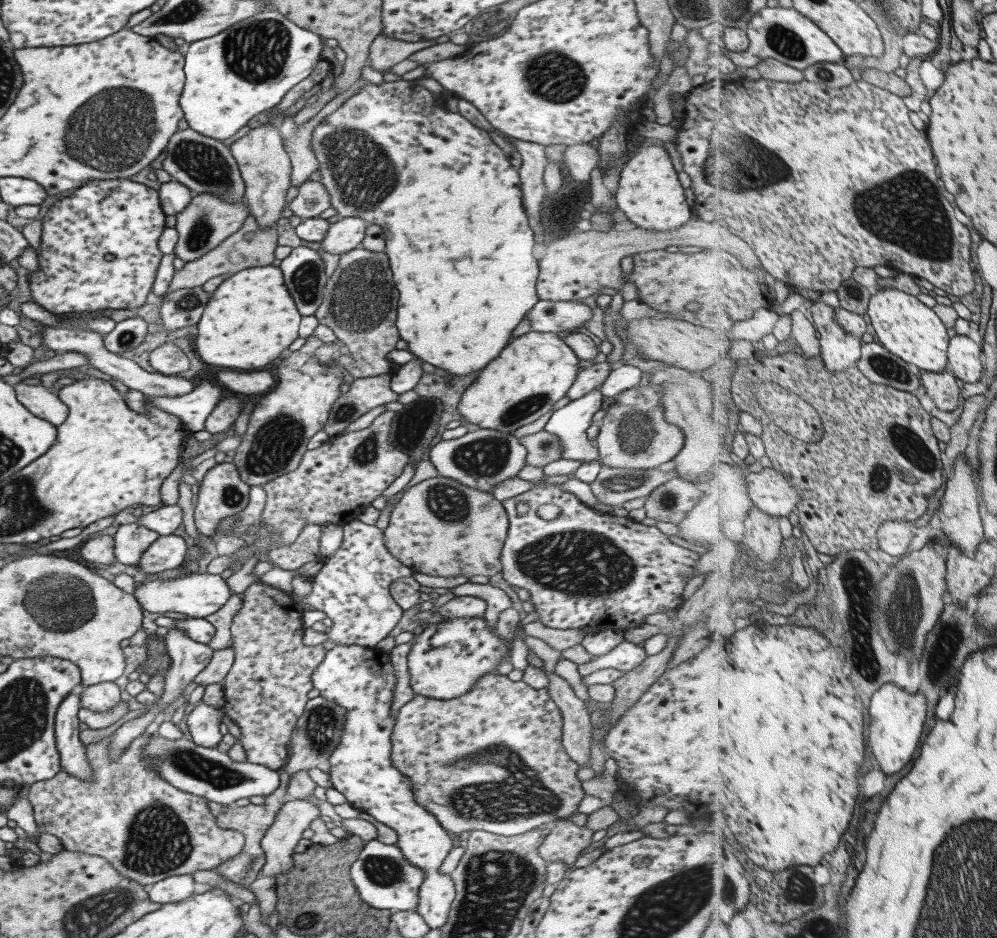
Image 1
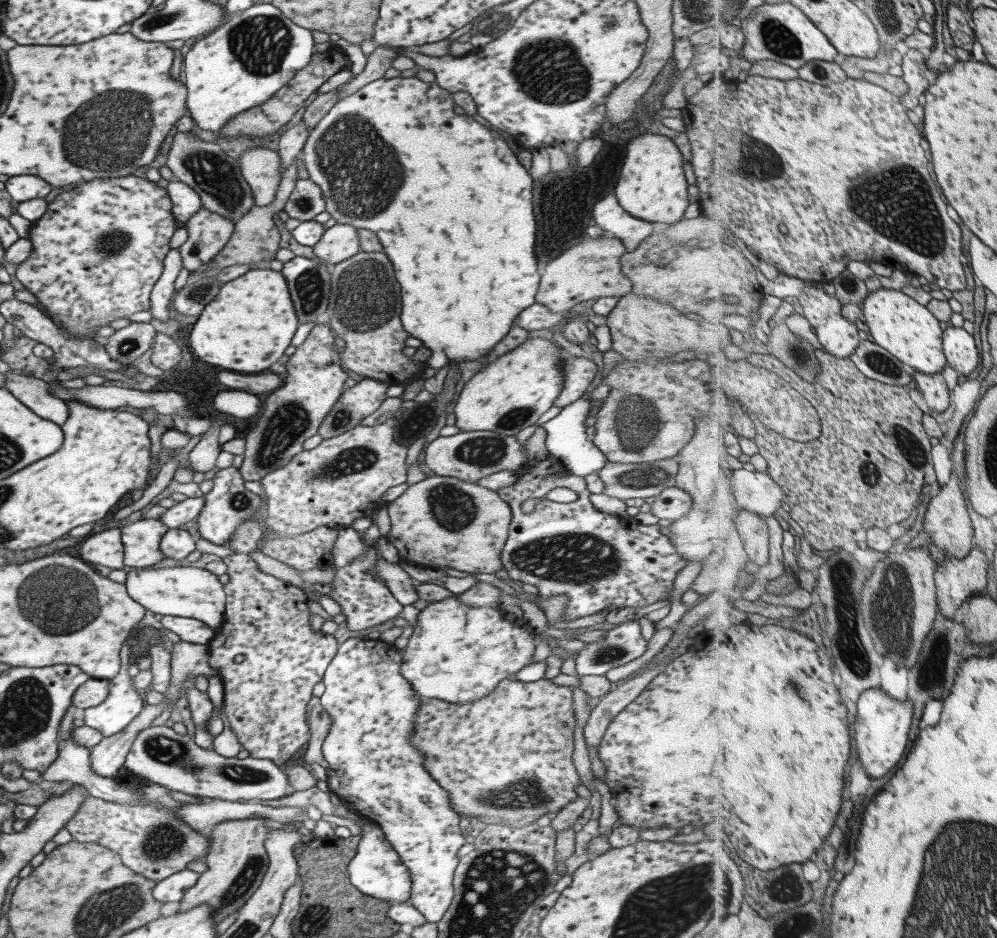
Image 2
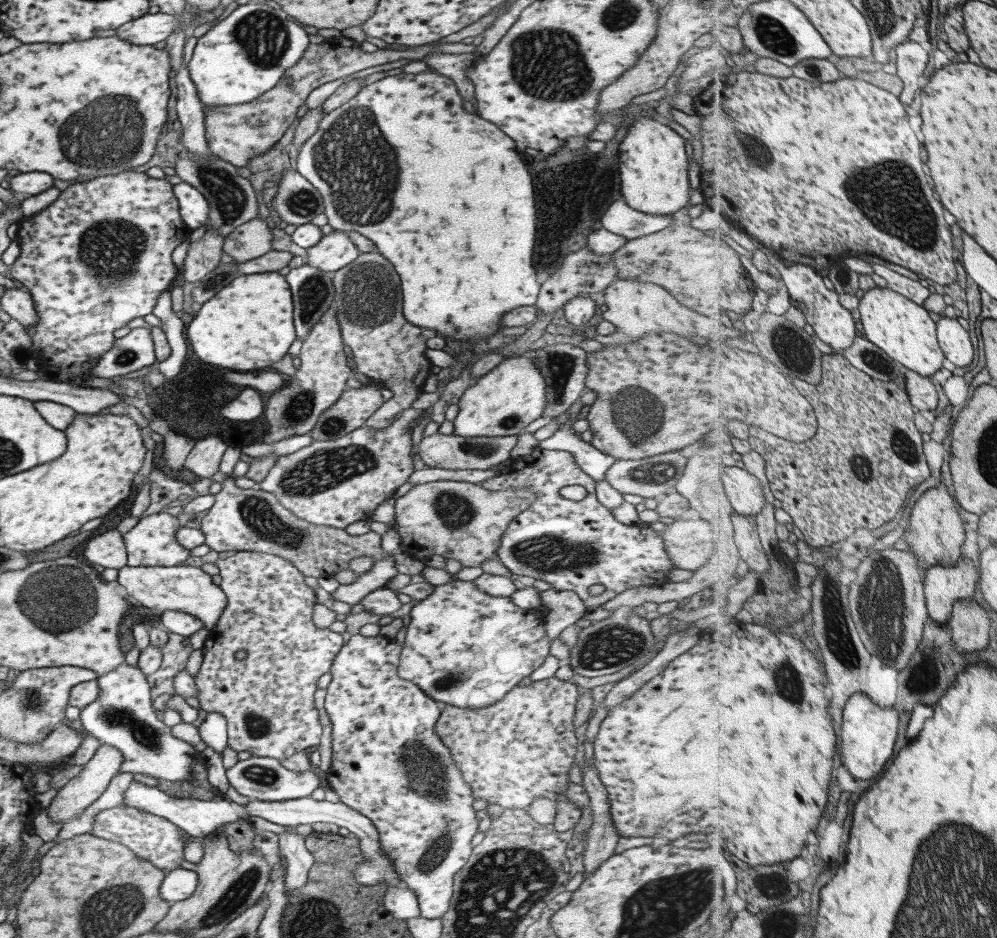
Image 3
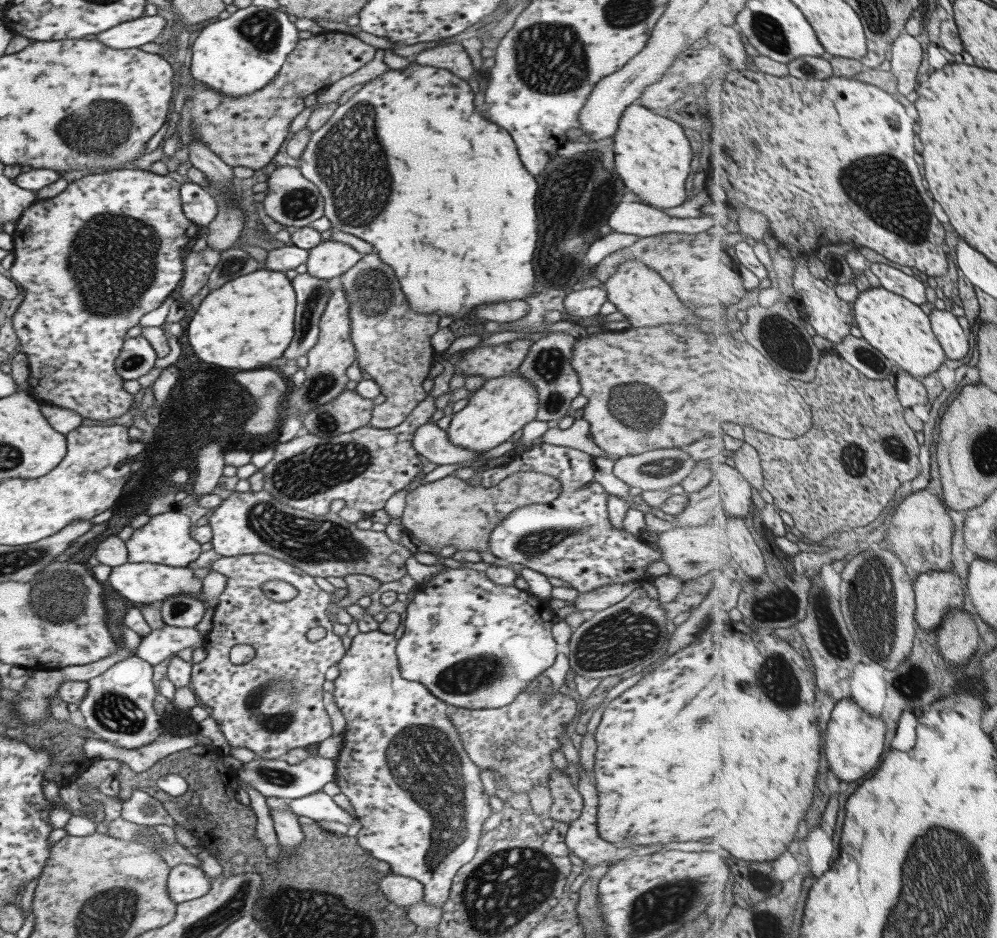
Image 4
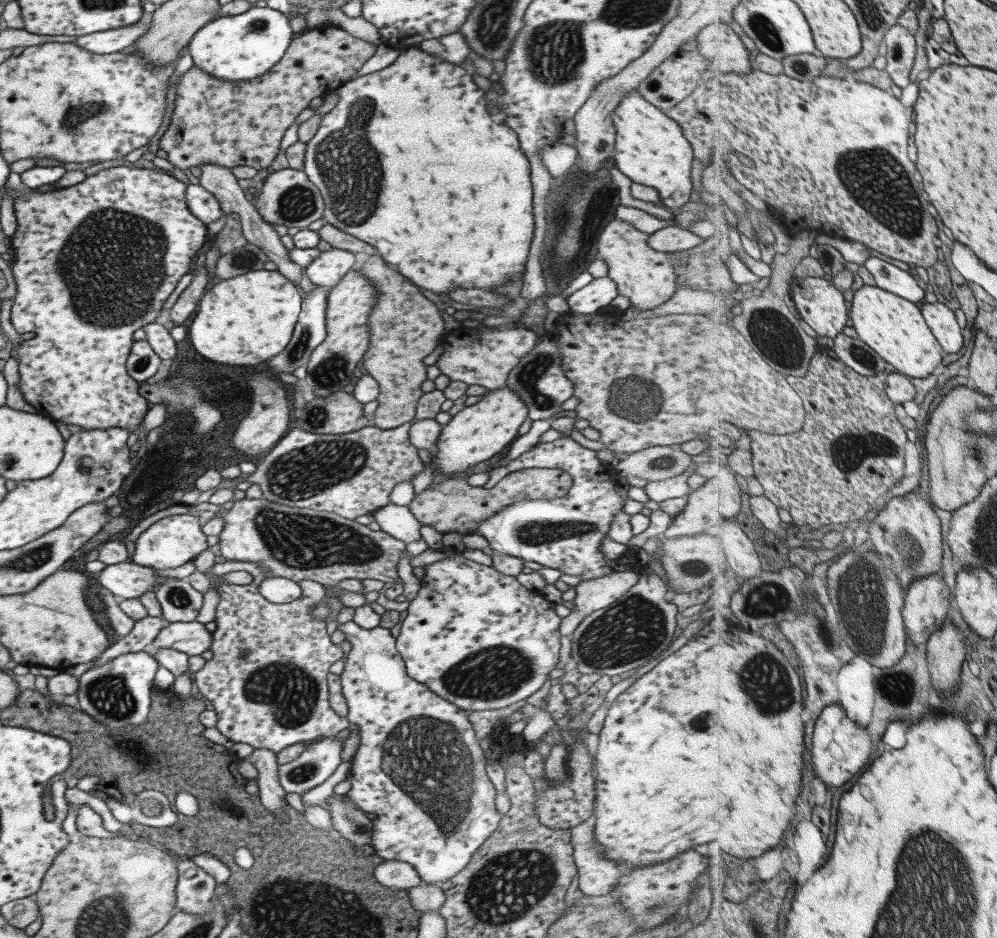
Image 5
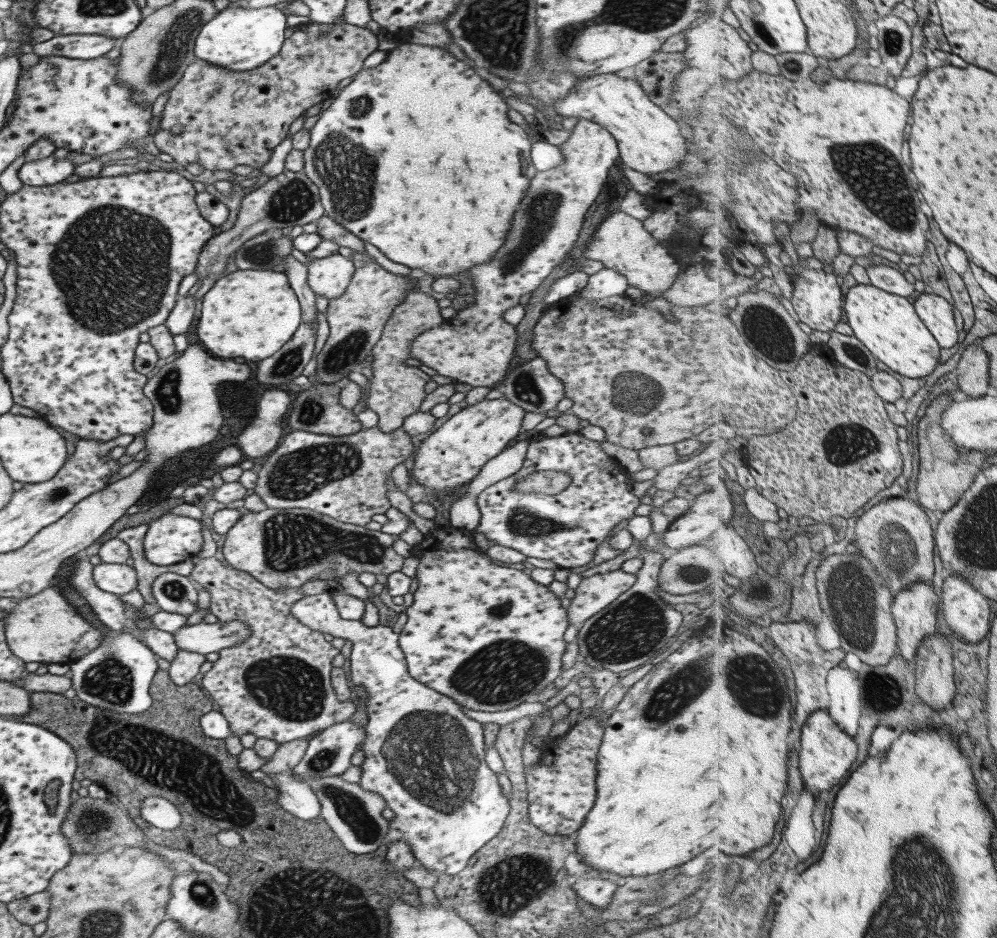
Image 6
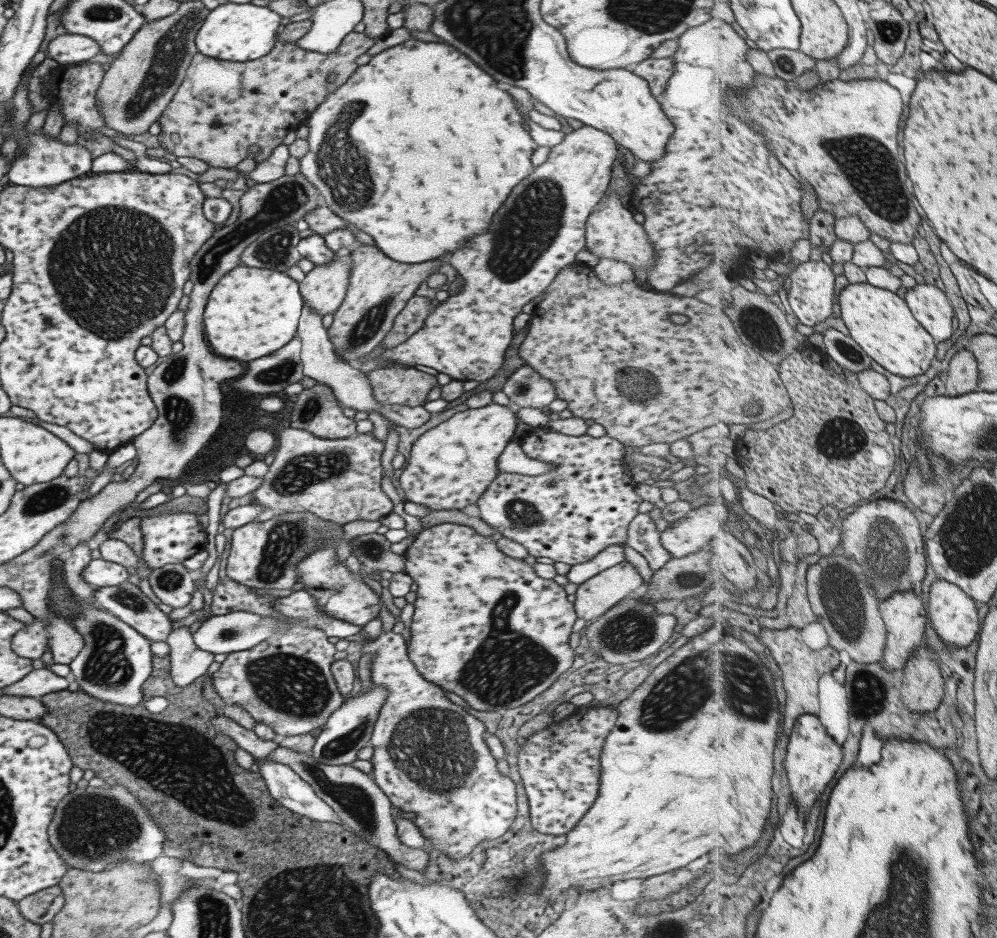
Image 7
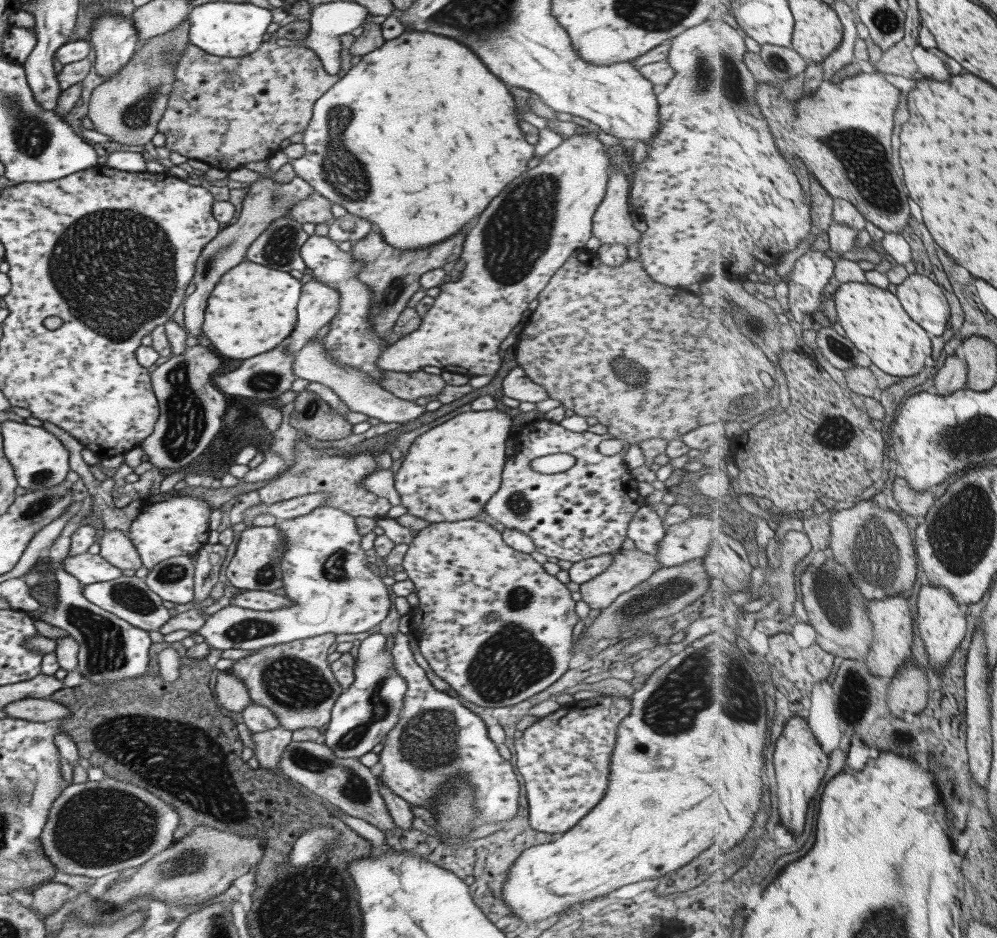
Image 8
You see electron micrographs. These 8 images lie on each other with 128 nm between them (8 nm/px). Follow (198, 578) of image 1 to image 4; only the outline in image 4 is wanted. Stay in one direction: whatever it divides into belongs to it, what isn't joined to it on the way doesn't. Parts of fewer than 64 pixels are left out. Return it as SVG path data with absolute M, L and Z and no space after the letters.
M125 562L112 567L106 582L109 582L109 586L132 603L151 604L151 602L162 602L168 596L175 596L176 594L186 594L197 600L204 600L201 592L202 581L194 575L192 566L181 568L151 564L150 562Z

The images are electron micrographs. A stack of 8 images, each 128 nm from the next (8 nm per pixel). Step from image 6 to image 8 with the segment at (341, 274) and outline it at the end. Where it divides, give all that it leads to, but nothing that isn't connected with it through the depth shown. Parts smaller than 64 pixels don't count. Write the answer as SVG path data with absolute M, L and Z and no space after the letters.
M309 280L301 285L301 296L297 304L297 324L294 324L291 336L287 338L287 350L293 354L305 344L317 330L330 322L338 311L339 293L332 286L317 280Z

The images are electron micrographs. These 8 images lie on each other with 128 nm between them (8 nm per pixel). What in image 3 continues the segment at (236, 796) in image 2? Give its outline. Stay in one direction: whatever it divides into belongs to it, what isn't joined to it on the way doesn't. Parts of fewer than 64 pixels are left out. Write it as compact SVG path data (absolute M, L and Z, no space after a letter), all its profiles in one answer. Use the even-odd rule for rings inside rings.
M123 662L115 670L95 679L98 684L98 695L91 704L80 709L81 726L86 734L100 743L114 746L120 752L123 760L120 771L143 774L149 778L161 778L167 782L188 780L192 774L193 765L200 759L200 753L190 744L175 738L171 734L171 729L161 721L161 718L155 717L149 697L149 685L139 667L129 666ZM255 757L239 760L225 771L226 784L235 792L246 796L249 800L263 802L289 801L307 797L319 786L319 779L311 769L305 772L291 772L281 766L280 761L273 758Z

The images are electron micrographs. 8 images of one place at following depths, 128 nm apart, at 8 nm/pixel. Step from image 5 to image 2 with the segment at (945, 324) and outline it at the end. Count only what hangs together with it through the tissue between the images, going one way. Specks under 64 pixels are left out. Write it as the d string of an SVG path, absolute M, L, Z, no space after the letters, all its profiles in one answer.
M945 325L944 329L944 353L948 358L948 366L961 375L971 374L981 364L981 353L975 344L975 336L967 330Z

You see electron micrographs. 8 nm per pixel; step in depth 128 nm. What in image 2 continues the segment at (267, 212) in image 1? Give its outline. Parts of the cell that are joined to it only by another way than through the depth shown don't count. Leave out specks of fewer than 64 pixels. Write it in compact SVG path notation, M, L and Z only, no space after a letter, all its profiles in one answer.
M247 148L238 158L238 167L244 181L249 185L255 206L267 206L276 193L281 162L277 151L269 148Z

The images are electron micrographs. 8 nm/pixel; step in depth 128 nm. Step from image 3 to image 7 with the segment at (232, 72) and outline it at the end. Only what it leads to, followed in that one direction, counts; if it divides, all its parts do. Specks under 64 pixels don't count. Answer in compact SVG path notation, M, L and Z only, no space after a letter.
M227 2L207 13L195 33L194 44L197 52L208 58L232 62L255 61L273 49L279 22L281 17L269 8Z

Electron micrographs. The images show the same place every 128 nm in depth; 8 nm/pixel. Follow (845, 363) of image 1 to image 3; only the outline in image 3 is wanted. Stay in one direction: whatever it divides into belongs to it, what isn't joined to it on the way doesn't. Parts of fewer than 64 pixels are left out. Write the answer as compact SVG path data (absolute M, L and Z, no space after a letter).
M779 257L771 260L771 264L781 274L792 303L800 305L806 314L808 324L815 330L815 335L838 352L849 348L857 338L857 324L851 316L851 311L841 304L840 295L825 286L820 272L805 264L787 266Z

